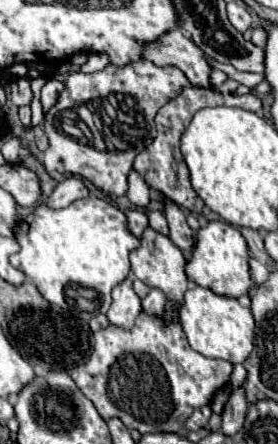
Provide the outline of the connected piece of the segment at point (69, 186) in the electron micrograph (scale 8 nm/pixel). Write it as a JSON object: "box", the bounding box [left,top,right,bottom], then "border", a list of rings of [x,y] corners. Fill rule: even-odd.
{"box":[46,176,88,208],"border":[[[68,176],[66,180],[62,180],[54,192],[48,196],[46,204],[50,208],[66,208],[70,206],[74,200],[78,198],[86,198],[88,196],[88,188],[84,186],[84,182],[76,176]]]}

